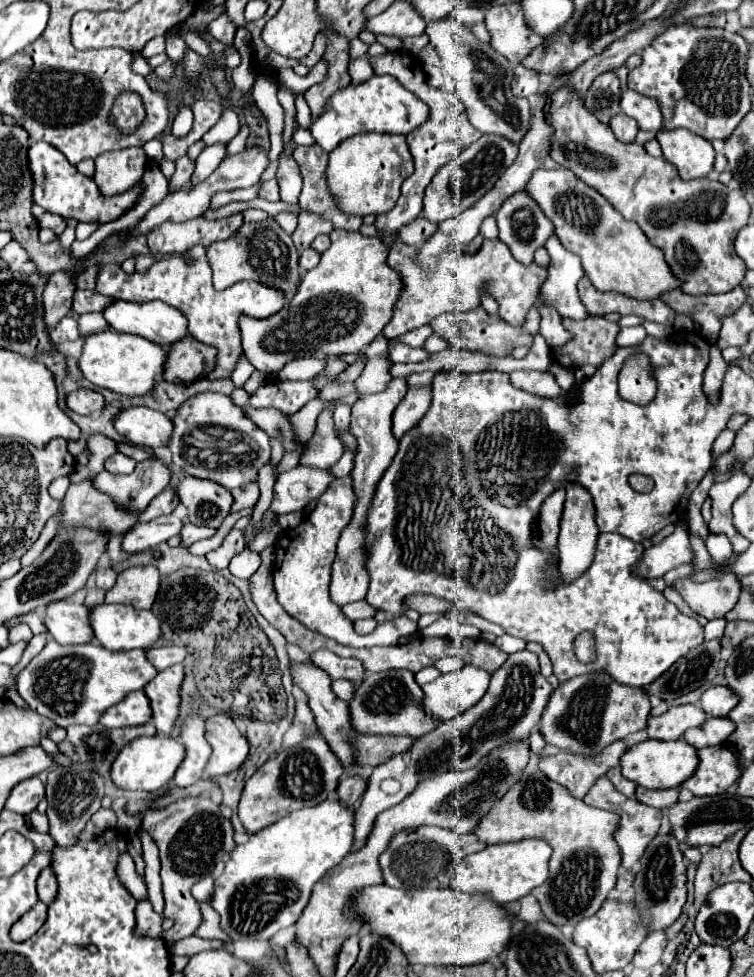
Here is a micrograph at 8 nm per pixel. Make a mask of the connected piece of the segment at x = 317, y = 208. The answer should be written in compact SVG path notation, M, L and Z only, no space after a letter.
M296 146L296 162L300 164L300 172L304 176L304 186L298 198L302 210L330 220L334 228L358 232L362 226L362 218L340 214L340 210L332 206L332 198L328 198L326 178L324 178L328 152L320 150L320 146Z

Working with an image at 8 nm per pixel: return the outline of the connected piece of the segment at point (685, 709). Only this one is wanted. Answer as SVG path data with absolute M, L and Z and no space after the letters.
M692 704L674 706L666 714L648 720L648 736L656 740L680 740L686 730L696 728L708 720L708 714Z

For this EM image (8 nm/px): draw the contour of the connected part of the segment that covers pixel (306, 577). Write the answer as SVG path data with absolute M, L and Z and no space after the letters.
M336 478L332 486L318 498L314 512L310 512L304 524L284 532L276 544L274 560L274 590L278 602L294 614L308 629L314 630L339 644L353 648L364 646L394 646L401 636L409 636L418 630L417 622L401 616L376 627L369 635L359 635L354 631L352 620L344 616L342 608L330 598L330 574L336 556L336 542L344 526L350 522L354 508L354 488L352 478Z

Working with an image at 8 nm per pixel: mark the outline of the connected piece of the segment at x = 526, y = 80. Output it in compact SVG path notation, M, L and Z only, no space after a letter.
M524 66L514 68L514 80L512 80L512 94L518 98L530 98L538 92L538 72L528 70Z

